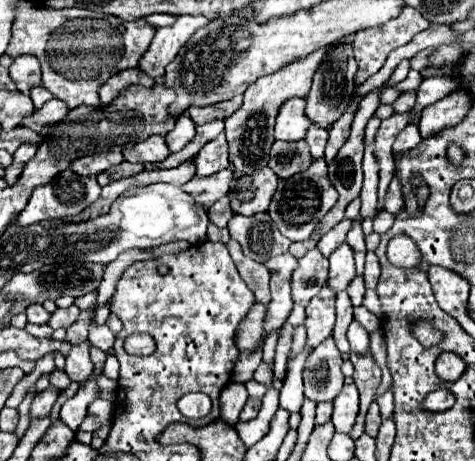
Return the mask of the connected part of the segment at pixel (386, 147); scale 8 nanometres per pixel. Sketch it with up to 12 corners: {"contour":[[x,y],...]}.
{"contour":[[391,115],[375,135],[379,161],[377,213],[395,173],[395,137],[409,123],[409,115]]}

